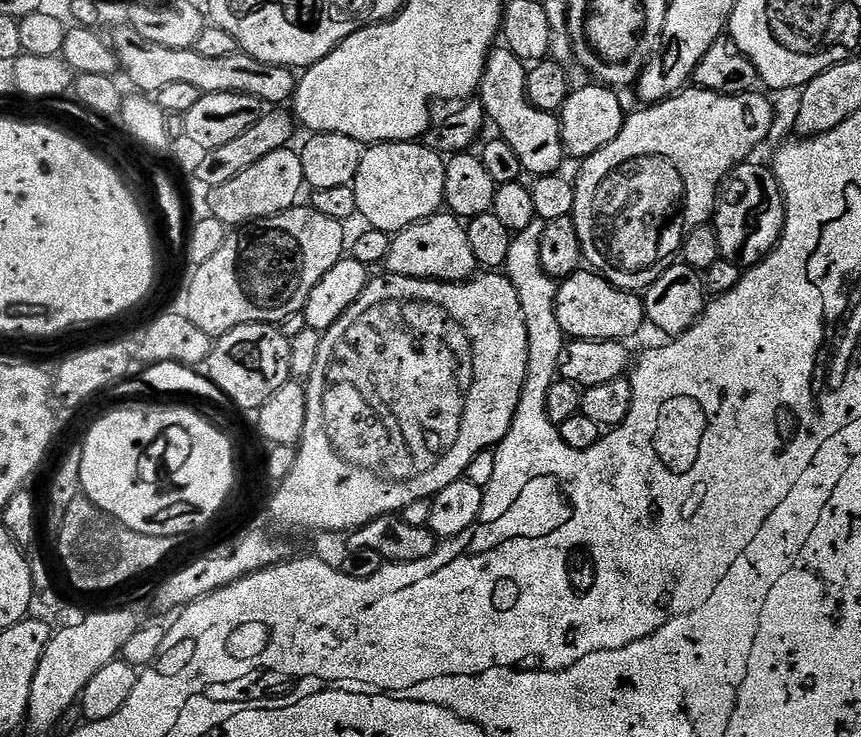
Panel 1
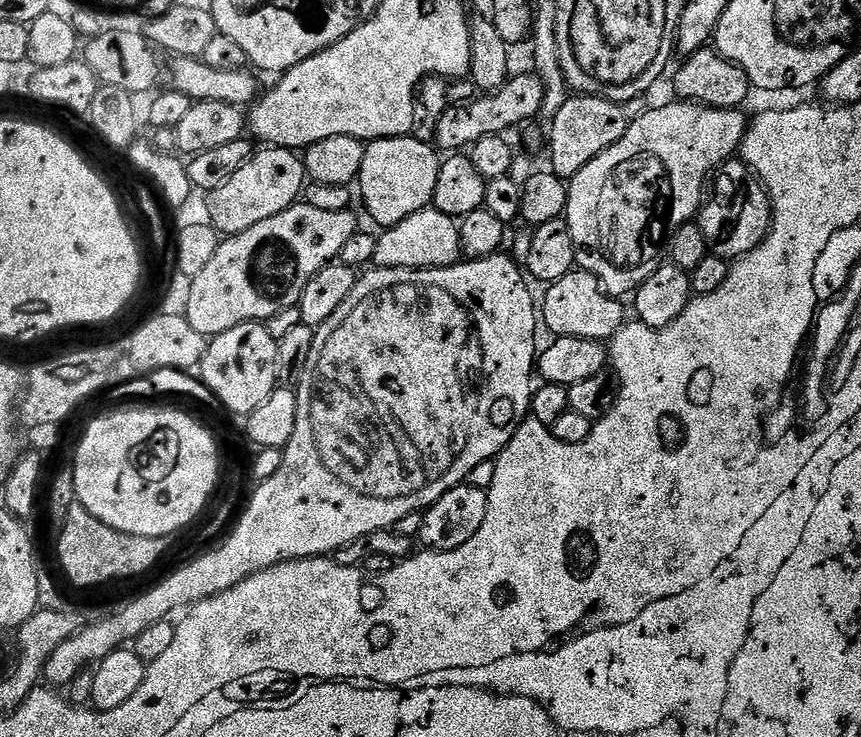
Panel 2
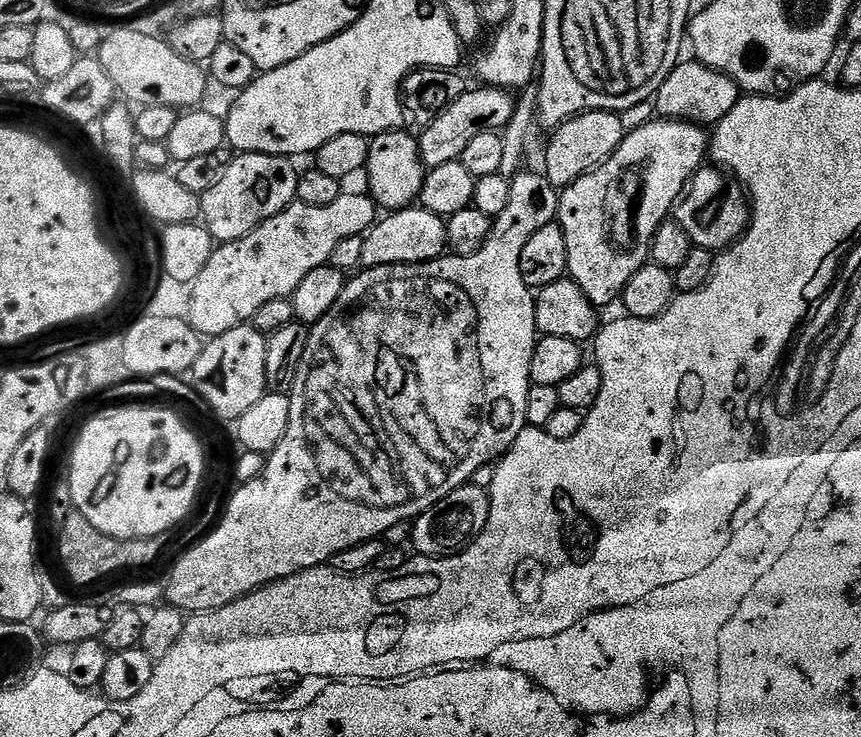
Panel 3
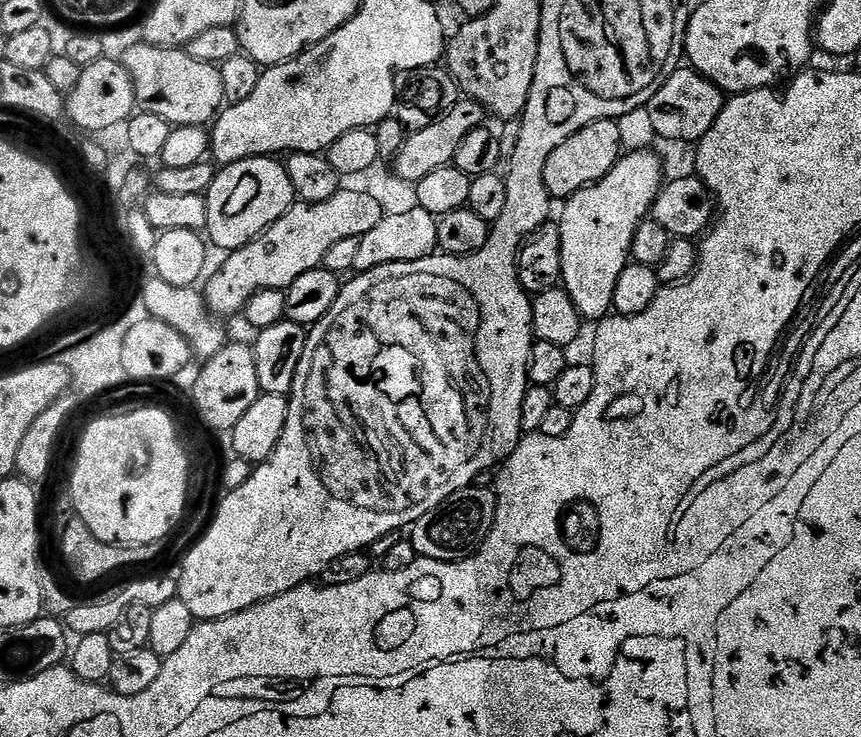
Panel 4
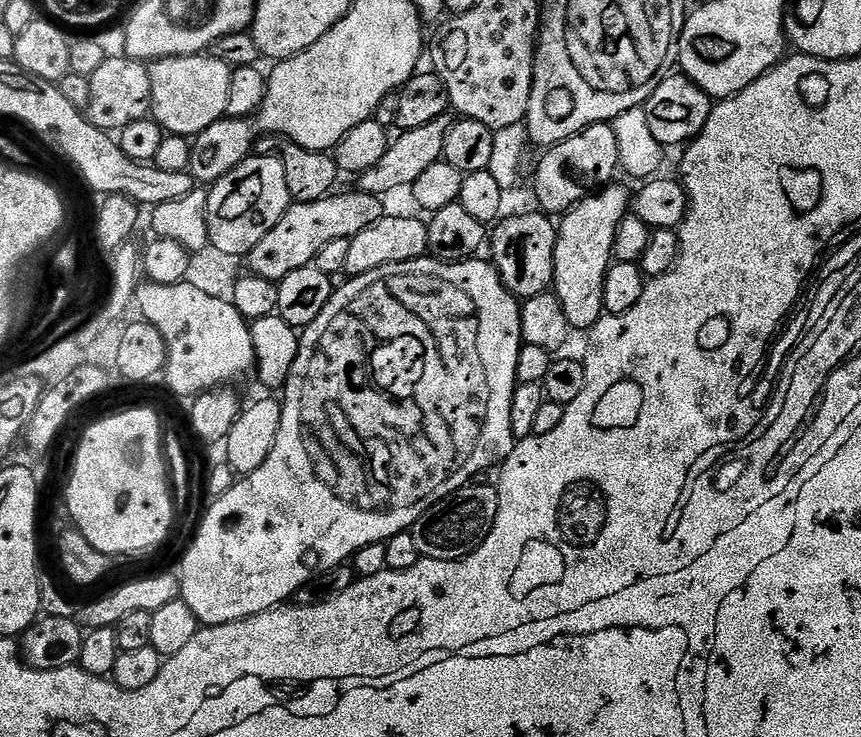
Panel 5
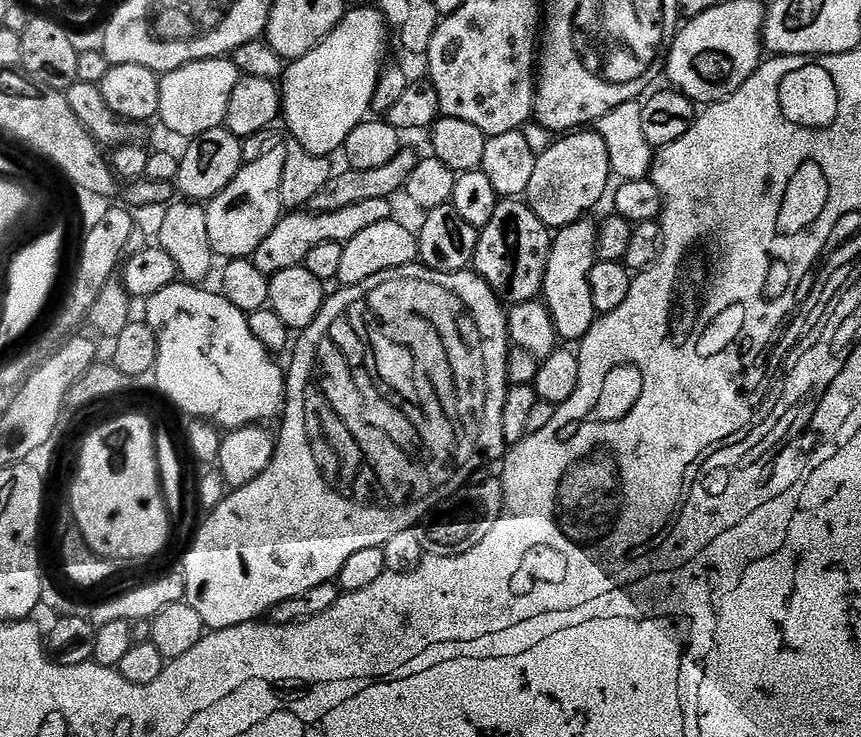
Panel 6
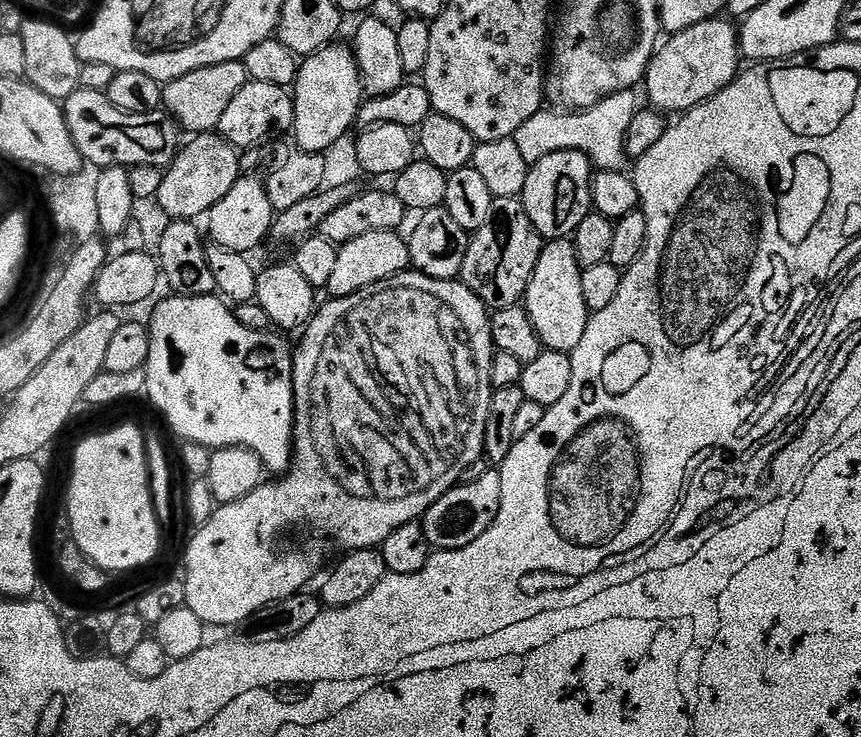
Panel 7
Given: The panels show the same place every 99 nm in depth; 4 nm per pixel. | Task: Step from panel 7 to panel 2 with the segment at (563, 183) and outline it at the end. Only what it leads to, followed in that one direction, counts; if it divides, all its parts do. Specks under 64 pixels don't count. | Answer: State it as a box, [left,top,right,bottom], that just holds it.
[546,95,629,178]

